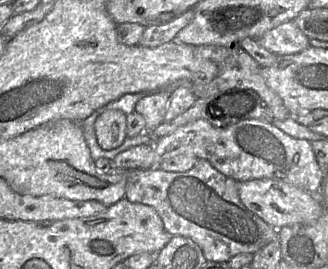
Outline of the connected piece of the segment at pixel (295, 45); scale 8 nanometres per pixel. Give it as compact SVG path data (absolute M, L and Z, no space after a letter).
M294 21L280 24L264 33L256 41L279 57L297 54L310 47L309 38L301 32Z

